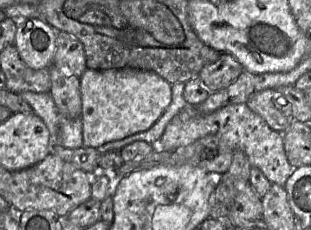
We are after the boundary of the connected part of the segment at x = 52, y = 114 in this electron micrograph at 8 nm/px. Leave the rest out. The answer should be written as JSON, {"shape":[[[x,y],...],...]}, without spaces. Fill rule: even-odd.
{"shape":[[[22,92],[20,98],[25,101],[33,112],[46,124],[50,132],[50,153],[54,145],[59,145],[60,113],[50,93]]]}

